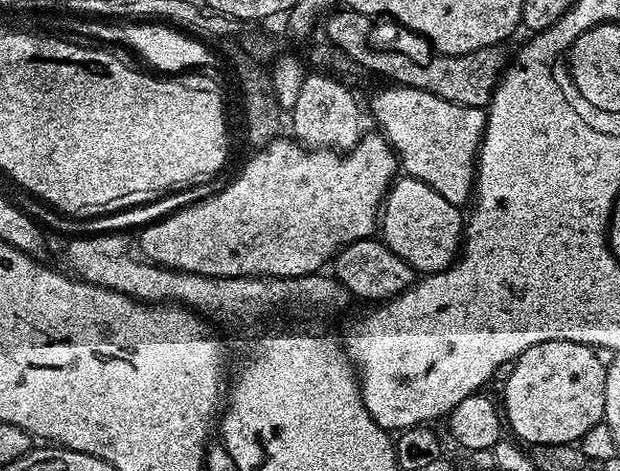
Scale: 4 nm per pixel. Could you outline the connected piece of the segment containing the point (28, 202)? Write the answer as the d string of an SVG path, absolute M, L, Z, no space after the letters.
M221 171L208 181L203 181L202 184L190 186L188 189L175 190L168 194L159 196L158 198L138 203L135 205L117 210L112 214L105 214L102 217L77 218L61 213L52 206L45 204L40 198L33 197L31 194L23 194L17 200L17 205L25 214L32 220L44 226L47 230L54 230L58 233L68 233L69 236L93 236L98 233L126 231L128 227L134 229L151 224L153 221L163 220L169 214L176 212L179 209L184 209L188 205L193 205L200 202L202 199L213 197L219 191L225 190L231 181L231 176L227 172Z

